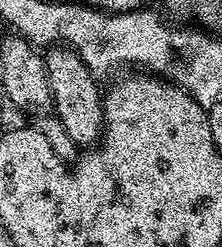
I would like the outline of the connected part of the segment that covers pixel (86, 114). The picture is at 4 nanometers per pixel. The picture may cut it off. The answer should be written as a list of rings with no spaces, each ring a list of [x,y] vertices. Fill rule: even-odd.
[[[59,44],[48,49],[45,54],[51,106],[56,118],[65,124],[65,132],[73,136],[80,148],[91,148],[103,137],[103,94],[97,83],[96,75],[81,60],[79,51],[67,44]]]

